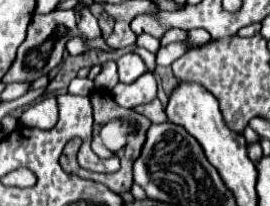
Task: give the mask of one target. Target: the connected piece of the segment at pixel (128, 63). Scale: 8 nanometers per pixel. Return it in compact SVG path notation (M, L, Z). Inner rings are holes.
M126 53L116 63L118 63L118 73L120 73L122 83L132 83L142 73L146 73L146 65L140 59L140 55L136 55L136 53Z

